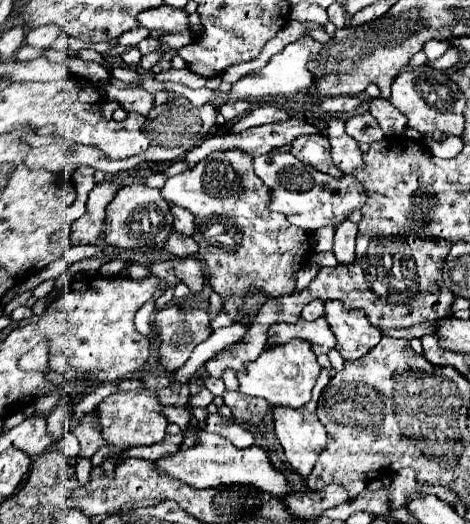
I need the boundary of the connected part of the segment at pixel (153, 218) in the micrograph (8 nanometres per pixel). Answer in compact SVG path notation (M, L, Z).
M142 183L122 187L114 201L106 209L106 231L104 241L118 249L138 249L138 247L164 247L168 235L172 233L172 213L170 205L162 199L158 189L150 189Z

